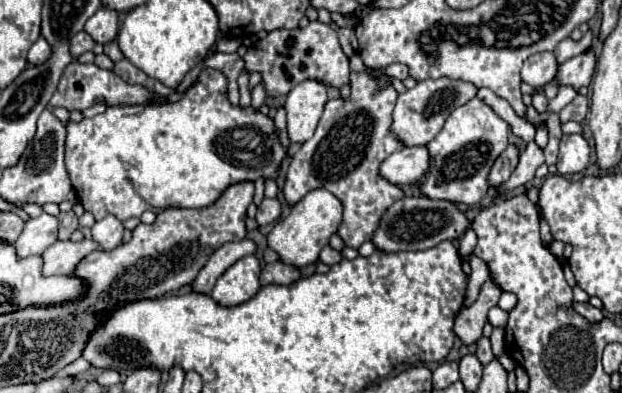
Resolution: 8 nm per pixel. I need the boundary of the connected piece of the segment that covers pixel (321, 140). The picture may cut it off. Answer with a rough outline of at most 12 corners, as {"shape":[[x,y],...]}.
{"shape":[[384,70],[352,72],[292,156],[288,204],[310,190],[344,206],[336,234],[360,248],[404,196],[378,162],[398,94]]}

